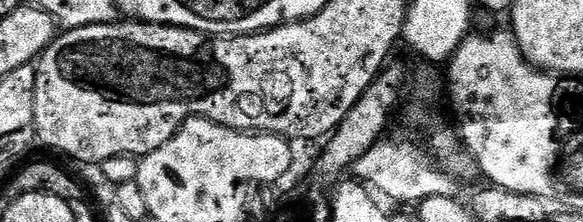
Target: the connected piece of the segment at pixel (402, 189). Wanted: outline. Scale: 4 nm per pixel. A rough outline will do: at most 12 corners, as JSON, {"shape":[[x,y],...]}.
{"shape":[[408,140],[358,158],[354,176],[400,204],[457,195],[458,181]]}

